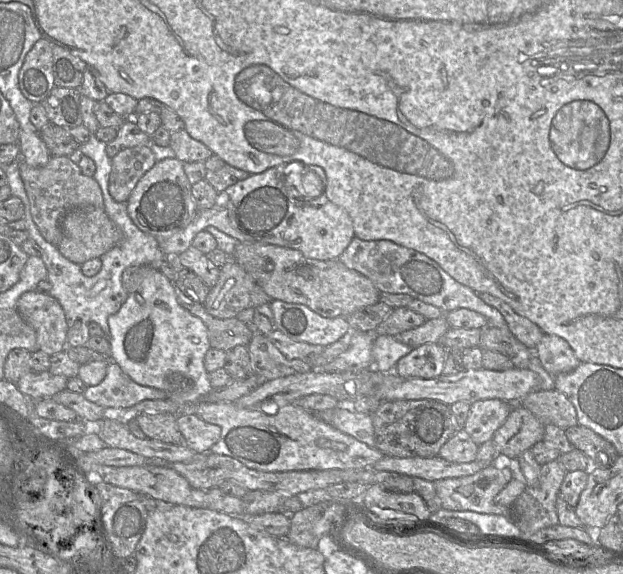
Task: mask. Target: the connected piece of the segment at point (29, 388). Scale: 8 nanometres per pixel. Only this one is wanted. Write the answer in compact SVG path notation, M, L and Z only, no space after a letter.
M29 371L17 381L17 388L32 400L51 398L56 393L66 389L69 378L64 375L54 375L49 371Z

